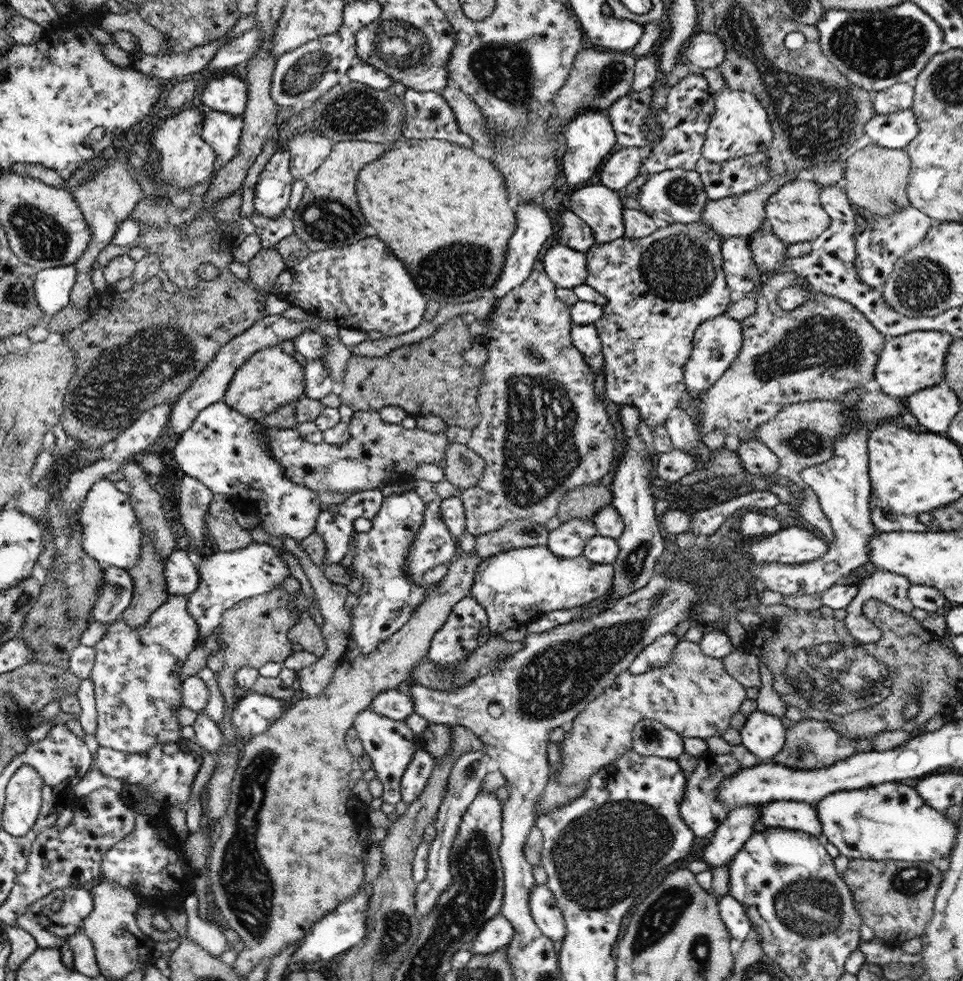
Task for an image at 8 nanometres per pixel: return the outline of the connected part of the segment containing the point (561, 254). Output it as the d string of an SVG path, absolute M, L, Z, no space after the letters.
M560 245L552 246L544 254L542 265L545 274L557 288L574 289L585 284L587 257L582 252Z

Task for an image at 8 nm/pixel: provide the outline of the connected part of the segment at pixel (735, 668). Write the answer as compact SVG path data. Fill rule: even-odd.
M736 648L721 659L726 672L733 676L742 686L757 689L761 687L760 660L756 655L744 651L743 648Z

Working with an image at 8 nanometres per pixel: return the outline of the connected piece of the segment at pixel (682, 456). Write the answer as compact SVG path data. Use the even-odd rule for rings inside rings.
M668 451L655 460L655 475L668 482L678 482L682 476L699 468L699 460L688 451Z

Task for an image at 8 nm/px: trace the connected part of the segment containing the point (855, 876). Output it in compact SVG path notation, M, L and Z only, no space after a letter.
M850 859L842 877L863 922L874 930L875 940L894 947L924 934L934 914L934 901L943 881L943 873L934 862L902 860Z

